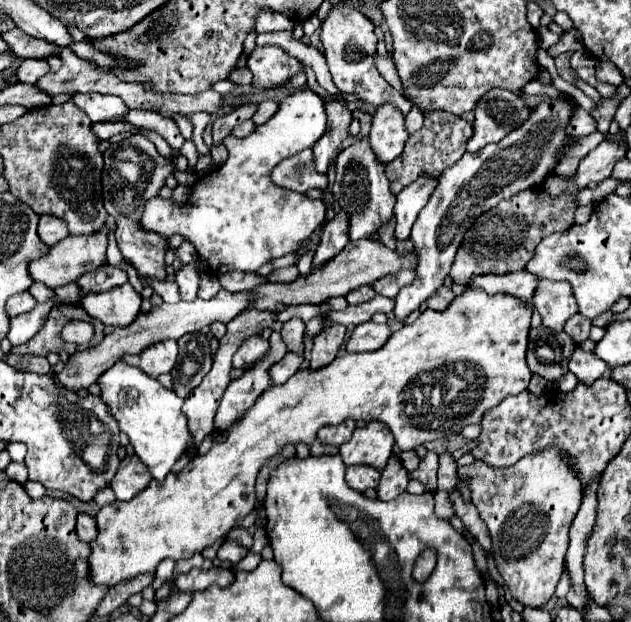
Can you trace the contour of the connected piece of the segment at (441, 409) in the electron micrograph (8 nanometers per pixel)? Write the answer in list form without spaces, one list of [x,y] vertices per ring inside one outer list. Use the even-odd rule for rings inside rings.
[[[468,286],[464,294],[456,296],[446,310],[424,310],[414,324],[396,330],[380,350],[338,354],[334,358],[334,364],[328,364],[318,372],[298,370],[284,384],[268,388],[258,398],[258,404],[254,404],[254,408],[250,408],[244,418],[226,432],[224,442],[216,442],[210,452],[206,452],[204,456],[196,456],[178,476],[170,472],[164,482],[152,480],[148,488],[134,496],[134,500],[116,500],[114,504],[100,508],[96,516],[98,536],[94,542],[90,542],[90,578],[96,584],[112,586],[146,572],[156,572],[158,562],[162,562],[164,558],[192,558],[196,552],[212,546],[218,538],[226,538],[234,524],[254,510],[256,474],[264,466],[264,462],[276,456],[286,444],[306,442],[310,446],[316,438],[318,428],[322,426],[342,424],[348,418],[360,424],[378,420],[392,430],[402,450],[412,450],[414,446],[420,446],[424,442],[448,436],[448,430],[452,434],[460,434],[464,426],[478,424],[482,416],[498,406],[506,396],[516,396],[528,388],[528,382],[532,378],[532,372],[526,366],[530,320],[530,302],[508,294],[488,296],[482,288]]]

